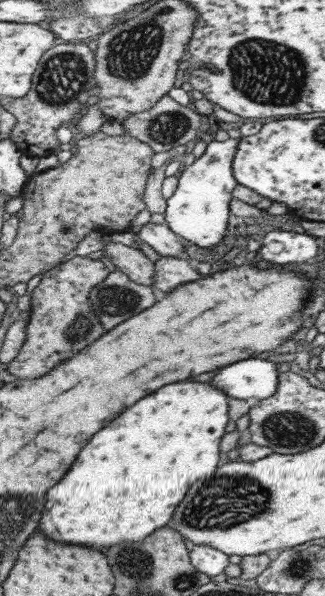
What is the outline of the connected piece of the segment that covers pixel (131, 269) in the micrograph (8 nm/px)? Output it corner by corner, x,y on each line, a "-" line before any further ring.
112,241
105,242
104,247
101,246
99,249
104,251
102,259
111,269
122,271
137,285
147,285
149,288
153,286
155,266
141,250

